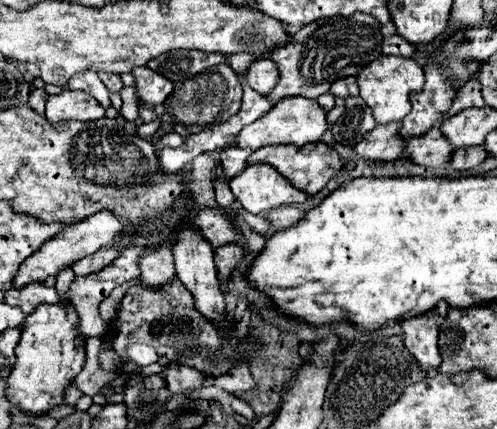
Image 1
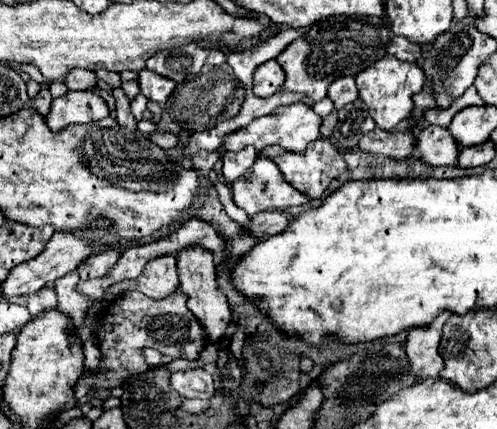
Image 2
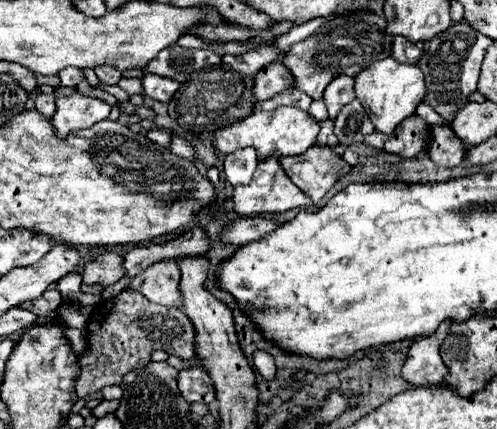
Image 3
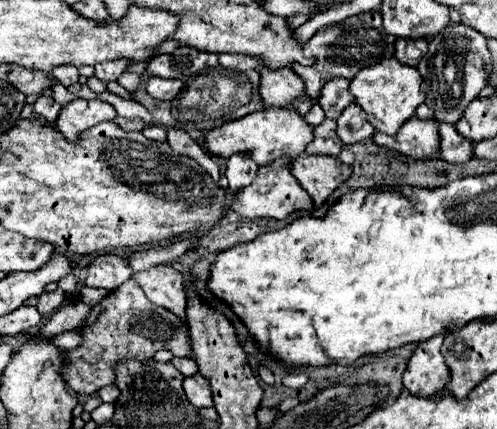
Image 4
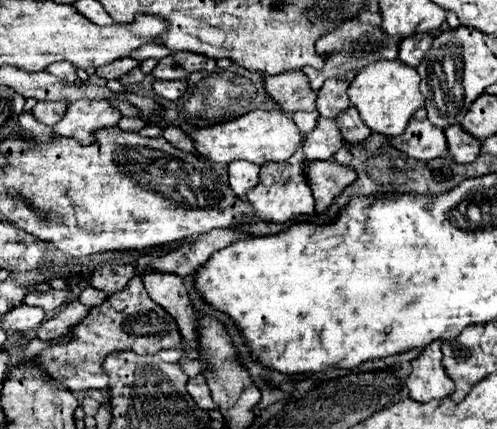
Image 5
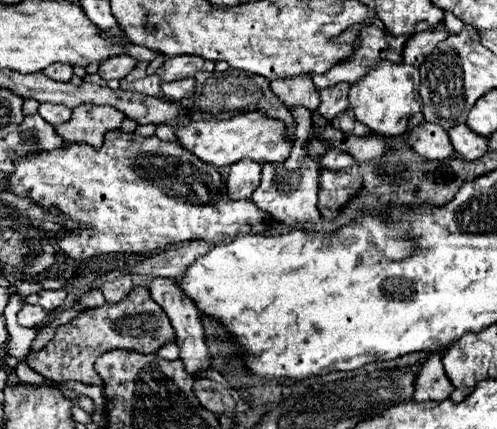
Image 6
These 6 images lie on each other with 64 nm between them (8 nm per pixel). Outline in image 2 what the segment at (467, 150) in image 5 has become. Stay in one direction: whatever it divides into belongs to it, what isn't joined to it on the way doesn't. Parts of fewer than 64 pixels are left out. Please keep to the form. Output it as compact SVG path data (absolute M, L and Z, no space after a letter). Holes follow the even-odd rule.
M428 126L426 130L418 132L418 154L422 160L428 160L432 166L456 166L460 146L450 134L448 128Z

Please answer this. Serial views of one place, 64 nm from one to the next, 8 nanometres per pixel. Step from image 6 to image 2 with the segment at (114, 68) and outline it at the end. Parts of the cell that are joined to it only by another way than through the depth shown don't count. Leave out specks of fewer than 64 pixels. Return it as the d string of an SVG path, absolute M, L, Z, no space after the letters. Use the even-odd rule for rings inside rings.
M100 68L100 70L96 70L96 76L98 78L102 78L110 88L118 88L120 84L122 84L122 80L120 80L120 74L116 74L116 72L110 72L110 70L104 70L104 68Z

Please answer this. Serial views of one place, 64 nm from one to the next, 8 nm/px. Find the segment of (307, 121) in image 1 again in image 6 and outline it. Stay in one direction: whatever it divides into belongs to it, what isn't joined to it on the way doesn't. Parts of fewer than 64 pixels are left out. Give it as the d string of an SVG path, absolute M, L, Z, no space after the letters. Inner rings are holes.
M260 112L238 114L228 120L212 120L212 122L190 122L186 126L176 128L176 138L180 146L200 160L214 164L218 168L232 166L244 158L250 158L258 164L268 162L284 162L292 150L292 144L284 138L284 122L260 116Z

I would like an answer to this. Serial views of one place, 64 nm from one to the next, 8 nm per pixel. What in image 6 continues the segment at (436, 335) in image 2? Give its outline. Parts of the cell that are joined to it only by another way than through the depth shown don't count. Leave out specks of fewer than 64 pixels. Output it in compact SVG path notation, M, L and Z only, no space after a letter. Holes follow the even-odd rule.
M428 354L428 358L422 362L422 366L416 372L416 392L412 396L414 402L426 402L426 400L434 400L434 402L442 402L446 398L450 398L450 394L454 392L454 386L450 384L442 362L440 362L440 354Z

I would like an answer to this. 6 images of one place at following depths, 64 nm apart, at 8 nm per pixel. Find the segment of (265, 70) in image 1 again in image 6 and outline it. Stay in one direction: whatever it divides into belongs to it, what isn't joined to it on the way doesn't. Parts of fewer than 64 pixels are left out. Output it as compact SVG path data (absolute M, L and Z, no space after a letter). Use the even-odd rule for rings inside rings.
M294 76L292 80L274 80L270 82L276 96L290 106L304 106L310 112L318 110L320 90L314 86L310 76Z

